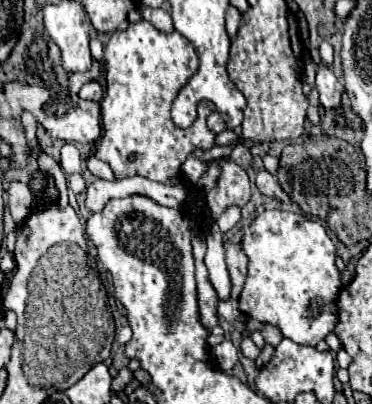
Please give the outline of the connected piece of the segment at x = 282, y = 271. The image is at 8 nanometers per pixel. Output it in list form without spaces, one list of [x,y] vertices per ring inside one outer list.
[[[282,209],[256,215],[242,237],[248,255],[248,277],[240,295],[240,311],[282,329],[284,337],[316,347],[336,325],[336,295],[342,287],[334,263],[336,247],[318,221]]]

